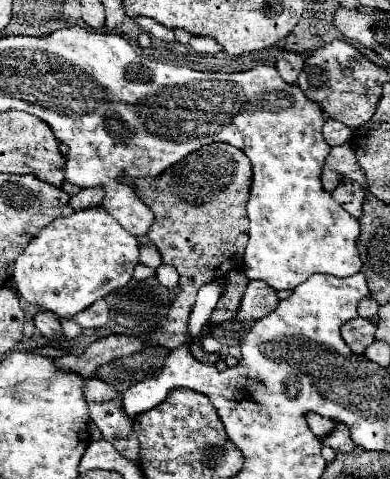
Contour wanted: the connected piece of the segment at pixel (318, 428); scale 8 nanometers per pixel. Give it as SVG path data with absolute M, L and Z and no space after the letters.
M307 413L307 423L311 427L311 431L317 435L317 437L325 437L329 431L333 431L335 423L323 415L317 415L317 413Z

